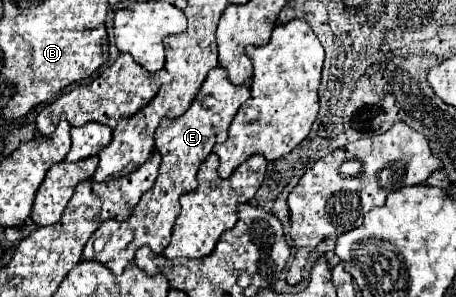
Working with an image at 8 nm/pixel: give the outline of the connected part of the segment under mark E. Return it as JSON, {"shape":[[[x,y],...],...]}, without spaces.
{"shape":[[[216,66],[208,72],[202,88],[198,90],[192,106],[180,118],[164,118],[160,122],[160,130],[154,134],[154,148],[162,154],[160,174],[154,186],[144,192],[140,202],[134,206],[132,214],[126,220],[109,219],[101,223],[96,234],[92,234],[90,244],[84,248],[84,260],[98,260],[104,262],[114,274],[120,274],[130,260],[134,260],[134,252],[140,246],[150,246],[152,252],[162,254],[164,246],[170,242],[172,226],[180,214],[178,198],[182,192],[196,188],[196,172],[206,156],[212,152],[216,142],[224,142],[228,136],[228,126],[236,116],[238,108],[250,98],[250,88],[246,84],[234,86],[228,80],[228,74],[222,66]]]}

